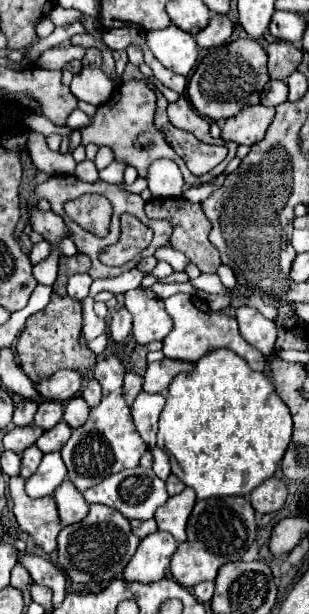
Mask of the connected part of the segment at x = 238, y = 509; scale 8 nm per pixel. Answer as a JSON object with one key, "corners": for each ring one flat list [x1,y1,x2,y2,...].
{"corners":[[211,498,199,500,189,516,187,524,187,542,179,544,173,560,171,574,185,588,193,588,199,582,215,580,217,570,241,558,241,552,255,540,255,516,253,516,253,534,251,534,251,510,247,498]]}

